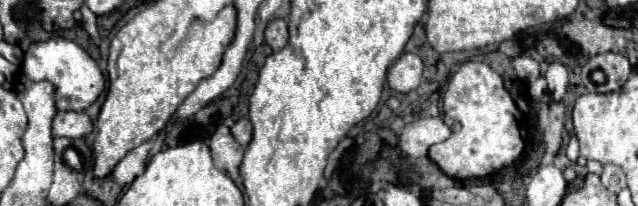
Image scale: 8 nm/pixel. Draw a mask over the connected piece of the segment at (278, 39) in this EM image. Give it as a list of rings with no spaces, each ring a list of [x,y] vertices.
[[[272,19],[264,31],[266,43],[272,47],[272,51],[280,51],[288,43],[288,25],[284,19]]]

